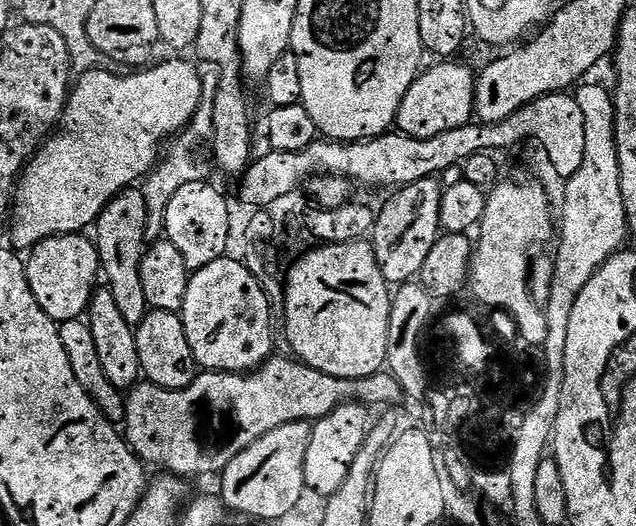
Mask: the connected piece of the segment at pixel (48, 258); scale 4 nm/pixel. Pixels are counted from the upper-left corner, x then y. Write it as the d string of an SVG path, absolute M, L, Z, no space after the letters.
M80 233L55 235L37 243L26 255L30 289L41 309L55 319L57 324L81 318L87 312L88 302L98 287L96 275L98 279L101 274L100 258L95 242L91 238L83 239L84 237Z

